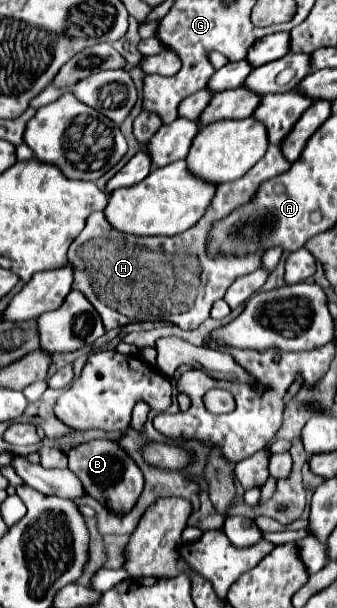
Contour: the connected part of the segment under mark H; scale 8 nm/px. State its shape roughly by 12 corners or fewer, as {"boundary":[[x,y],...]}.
{"boundary":[[279,146],[177,236],[93,212],[67,258],[105,330],[197,328],[261,254],[207,258],[211,224],[285,170]]}

